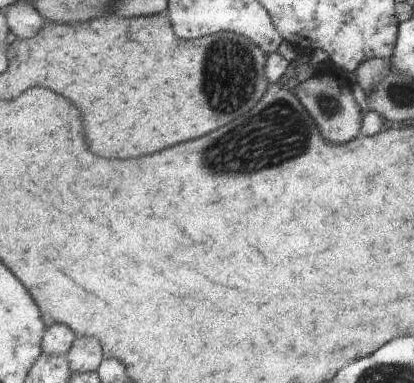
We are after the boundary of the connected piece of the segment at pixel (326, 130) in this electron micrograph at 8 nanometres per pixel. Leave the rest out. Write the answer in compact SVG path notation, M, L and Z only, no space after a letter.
M325 68L300 81L291 92L298 98L308 117L314 122L320 137L330 145L344 145L360 135L360 107L352 98L352 91L345 74L339 70Z

